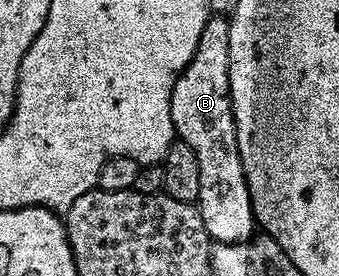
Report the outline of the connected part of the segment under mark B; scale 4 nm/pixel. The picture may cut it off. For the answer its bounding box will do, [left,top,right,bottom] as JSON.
[170,17,258,243]

